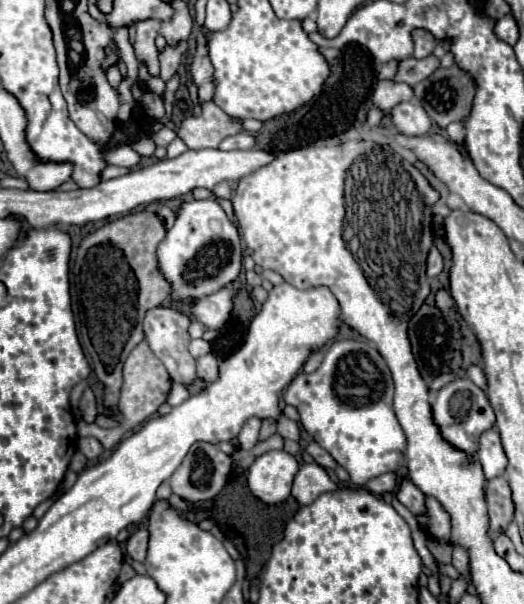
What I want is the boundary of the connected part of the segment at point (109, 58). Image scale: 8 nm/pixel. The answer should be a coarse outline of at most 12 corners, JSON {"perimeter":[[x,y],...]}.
{"perimeter":[[114,42],[104,48],[102,70],[116,66],[120,60],[118,48]]}

